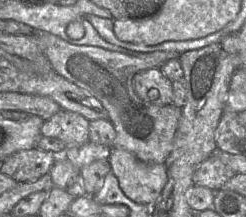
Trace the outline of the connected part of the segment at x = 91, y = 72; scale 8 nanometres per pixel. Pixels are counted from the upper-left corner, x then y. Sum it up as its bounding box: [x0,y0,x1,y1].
[33,30,181,163]

